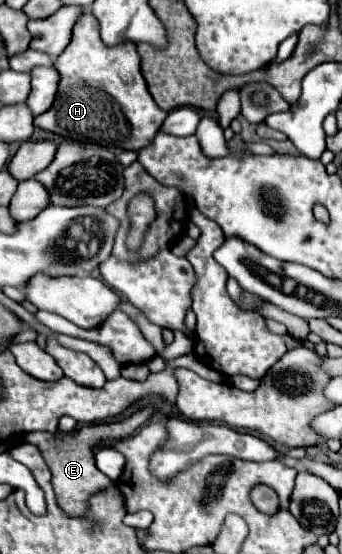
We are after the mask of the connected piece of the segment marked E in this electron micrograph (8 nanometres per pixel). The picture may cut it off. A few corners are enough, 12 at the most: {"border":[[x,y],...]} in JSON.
{"border":[[156,405],[74,433],[35,431],[60,508],[85,515],[92,491],[112,483],[94,445],[132,435]]}

